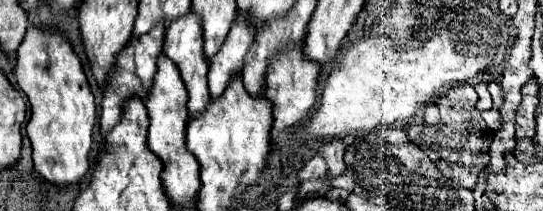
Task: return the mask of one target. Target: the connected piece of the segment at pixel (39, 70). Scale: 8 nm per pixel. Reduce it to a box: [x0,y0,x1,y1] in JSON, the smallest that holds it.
[16,27,96,189]

